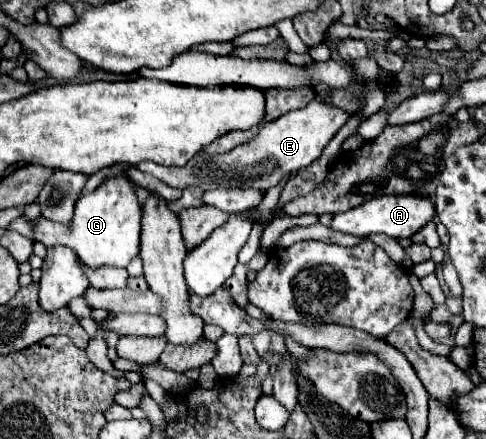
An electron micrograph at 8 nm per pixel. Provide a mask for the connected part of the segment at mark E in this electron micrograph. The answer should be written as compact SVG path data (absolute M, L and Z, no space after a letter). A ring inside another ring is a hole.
M316 97L308 107L300 111L290 111L280 119L266 123L256 139L236 147L224 155L194 155L184 167L160 167L152 161L138 163L136 167L142 173L150 173L156 179L172 185L172 187L200 187L204 191L216 189L218 185L224 187L256 187L256 189L270 189L274 187L286 173L294 173L302 167L308 167L314 159L320 157L320 151L330 143L330 139L338 133L338 129L350 119L348 111L332 105L324 97Z

